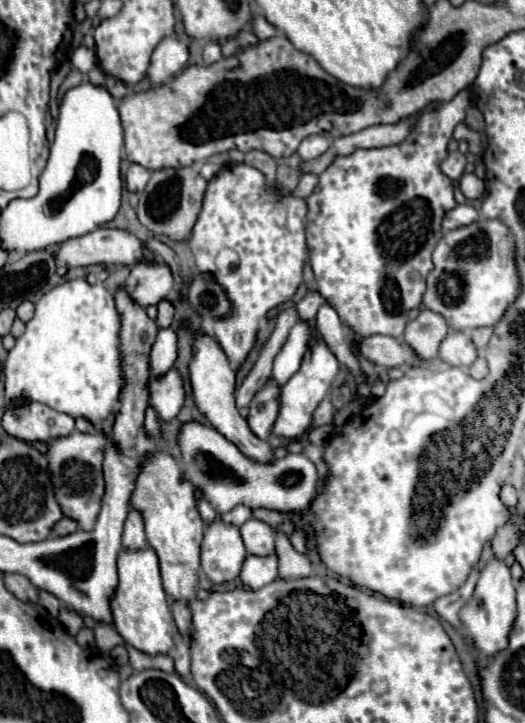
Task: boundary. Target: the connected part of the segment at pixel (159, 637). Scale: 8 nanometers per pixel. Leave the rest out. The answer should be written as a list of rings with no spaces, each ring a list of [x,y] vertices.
[[[151,548],[143,552],[131,552],[123,550],[119,554],[119,586],[115,592],[115,598],[111,600],[111,610],[115,616],[115,630],[125,640],[125,644],[133,646],[139,652],[145,654],[169,654],[173,648],[173,632],[175,622],[173,614],[167,604],[167,596],[161,584],[159,574],[159,560]]]

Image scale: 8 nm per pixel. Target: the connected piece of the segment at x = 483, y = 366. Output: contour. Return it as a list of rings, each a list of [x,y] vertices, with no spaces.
[[[479,356],[471,366],[469,366],[469,374],[473,378],[485,378],[487,376],[487,362],[483,356]]]

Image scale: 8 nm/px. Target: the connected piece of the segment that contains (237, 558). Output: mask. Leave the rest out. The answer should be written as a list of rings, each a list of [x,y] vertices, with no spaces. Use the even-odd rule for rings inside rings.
[[[221,518],[209,524],[201,546],[201,570],[213,584],[233,582],[241,572],[245,556],[239,528],[225,524]]]

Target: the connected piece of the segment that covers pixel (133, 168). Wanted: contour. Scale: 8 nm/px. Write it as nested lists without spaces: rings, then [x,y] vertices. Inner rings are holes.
[[[131,164],[127,174],[125,174],[125,182],[127,182],[127,188],[131,192],[143,192],[143,188],[147,186],[147,180],[149,180],[149,170],[139,166],[139,164]]]

